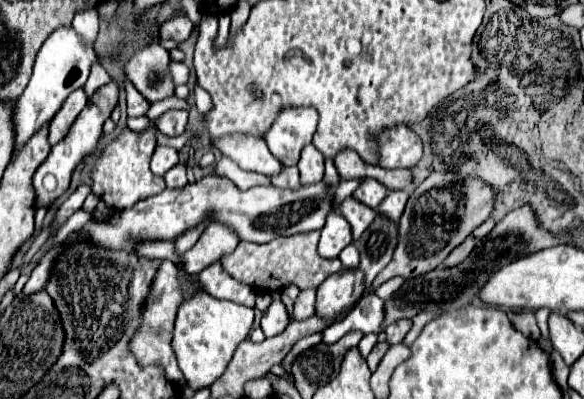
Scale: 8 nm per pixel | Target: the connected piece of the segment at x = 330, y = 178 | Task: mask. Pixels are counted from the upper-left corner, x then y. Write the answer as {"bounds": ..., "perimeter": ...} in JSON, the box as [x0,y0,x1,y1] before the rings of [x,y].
{"bounds":[323,157,340,189],"perimeter":[[[326,157],[324,165],[325,165],[325,173],[324,173],[325,175],[323,181],[325,181],[325,183],[327,183],[327,185],[329,185],[329,187],[331,187],[332,189],[336,187],[340,182],[340,176],[337,172],[337,169],[332,159]]]}

